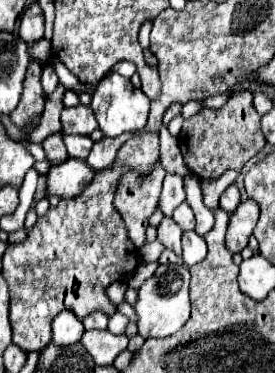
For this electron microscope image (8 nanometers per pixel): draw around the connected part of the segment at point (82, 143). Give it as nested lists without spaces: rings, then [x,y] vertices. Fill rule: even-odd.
[[[68,134],[68,136],[64,136],[64,142],[66,142],[66,148],[68,148],[68,154],[74,156],[74,158],[82,158],[82,160],[88,158],[88,154],[94,146],[90,136],[80,136],[80,134],[76,134],[76,136]]]

